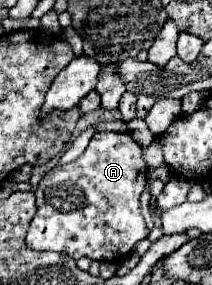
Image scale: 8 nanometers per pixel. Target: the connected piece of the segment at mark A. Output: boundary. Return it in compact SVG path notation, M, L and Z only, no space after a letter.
M106 131L106 133L96 133L92 139L90 139L90 145L86 147L86 153L82 153L76 161L68 163L68 165L62 165L62 167L56 167L52 169L50 173L46 173L42 177L42 181L38 183L36 187L36 215L28 227L28 233L26 233L26 247L34 249L34 251L56 251L56 253L66 253L70 255L72 259L82 259L82 257L88 257L88 259L96 259L96 261L112 261L116 263L118 259L126 257L134 245L142 239L148 237L148 227L144 223L144 217L142 217L142 211L140 211L140 195L146 187L146 175L148 175L148 167L142 159L142 147L128 135L128 133L112 133L112 131Z

